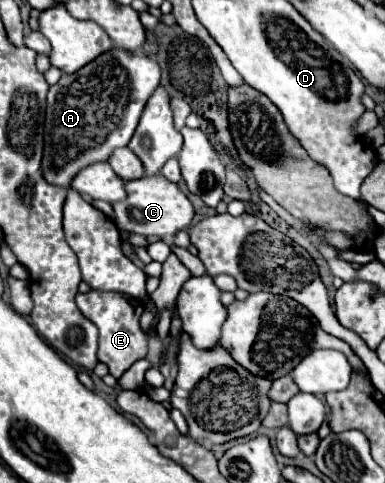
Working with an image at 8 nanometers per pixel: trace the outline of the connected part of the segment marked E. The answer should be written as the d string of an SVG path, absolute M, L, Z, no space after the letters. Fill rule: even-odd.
M90 290L86 294L76 296L76 304L80 312L92 320L100 332L100 346L98 346L98 360L104 362L110 368L110 374L114 378L120 378L136 360L146 356L148 342L144 332L140 330L140 314L144 308L140 308L140 302L132 306L130 298L120 292L98 292Z

